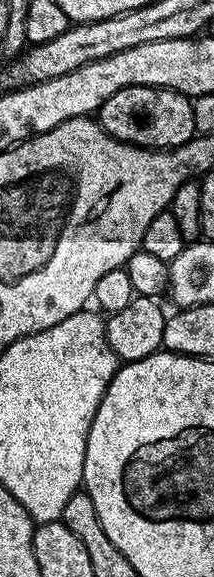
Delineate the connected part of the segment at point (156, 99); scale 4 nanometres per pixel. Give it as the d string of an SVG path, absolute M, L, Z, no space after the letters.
M132 86L115 92L115 96L111 96L111 100L101 106L99 121L112 138L117 138L128 146L143 146L146 150L171 150L175 146L187 144L197 134L192 101L179 92L158 86Z

